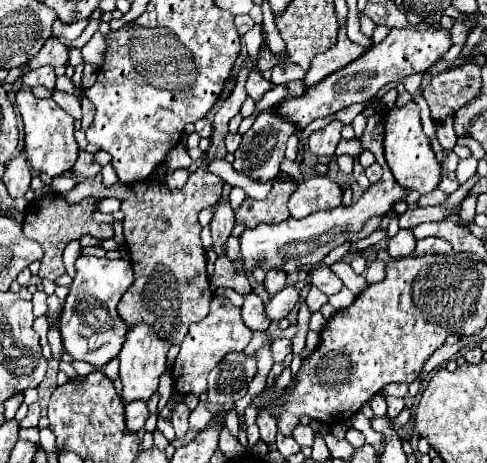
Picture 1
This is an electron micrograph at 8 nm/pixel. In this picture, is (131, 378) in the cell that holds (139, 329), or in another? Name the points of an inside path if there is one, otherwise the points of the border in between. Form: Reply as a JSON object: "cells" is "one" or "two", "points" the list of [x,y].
{"cells":"one","points":[[134,346],[136,371]]}

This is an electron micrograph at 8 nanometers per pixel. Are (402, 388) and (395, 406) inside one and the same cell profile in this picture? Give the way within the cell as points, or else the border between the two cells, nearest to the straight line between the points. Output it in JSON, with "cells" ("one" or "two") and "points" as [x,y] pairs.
{"cells":"two","points":[[386,397],[393,396],[395,398],[404,398]]}

